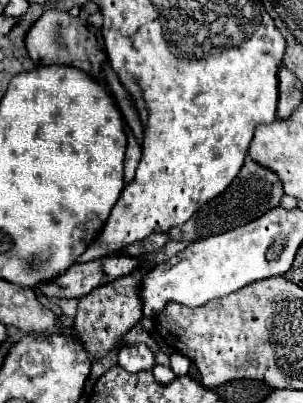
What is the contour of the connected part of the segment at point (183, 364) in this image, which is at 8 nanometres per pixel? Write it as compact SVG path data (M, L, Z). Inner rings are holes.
M173 352L170 356L170 366L176 376L184 376L188 374L190 364L190 360L183 354L180 354L180 352Z

